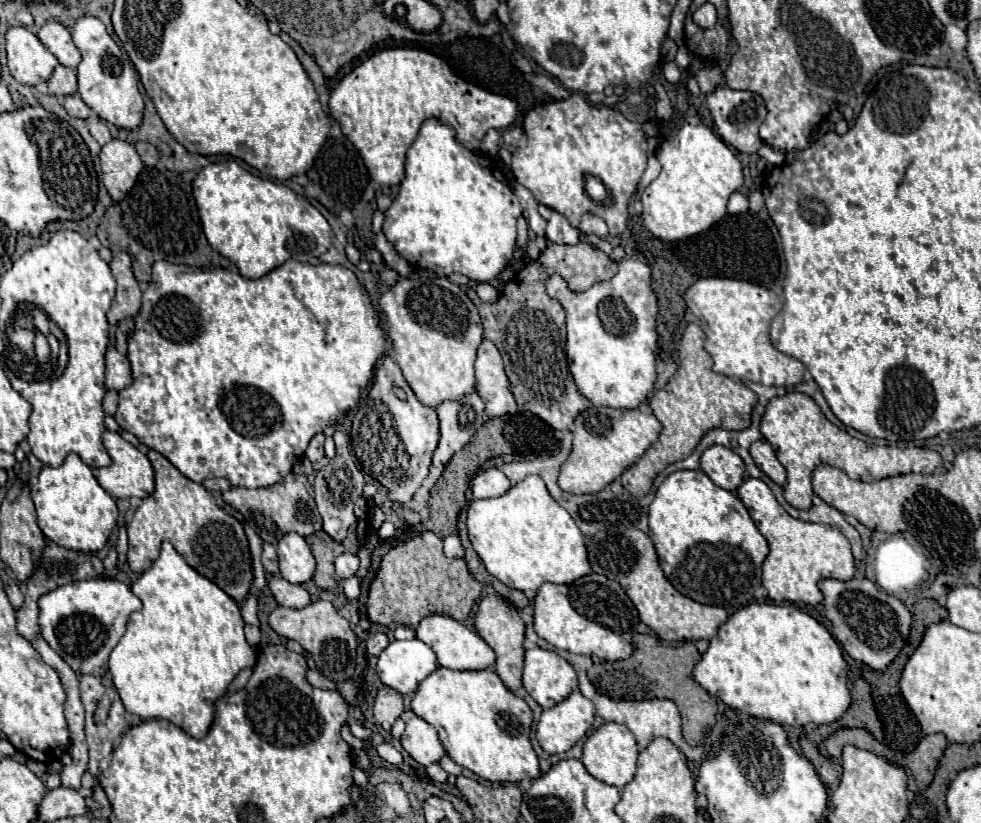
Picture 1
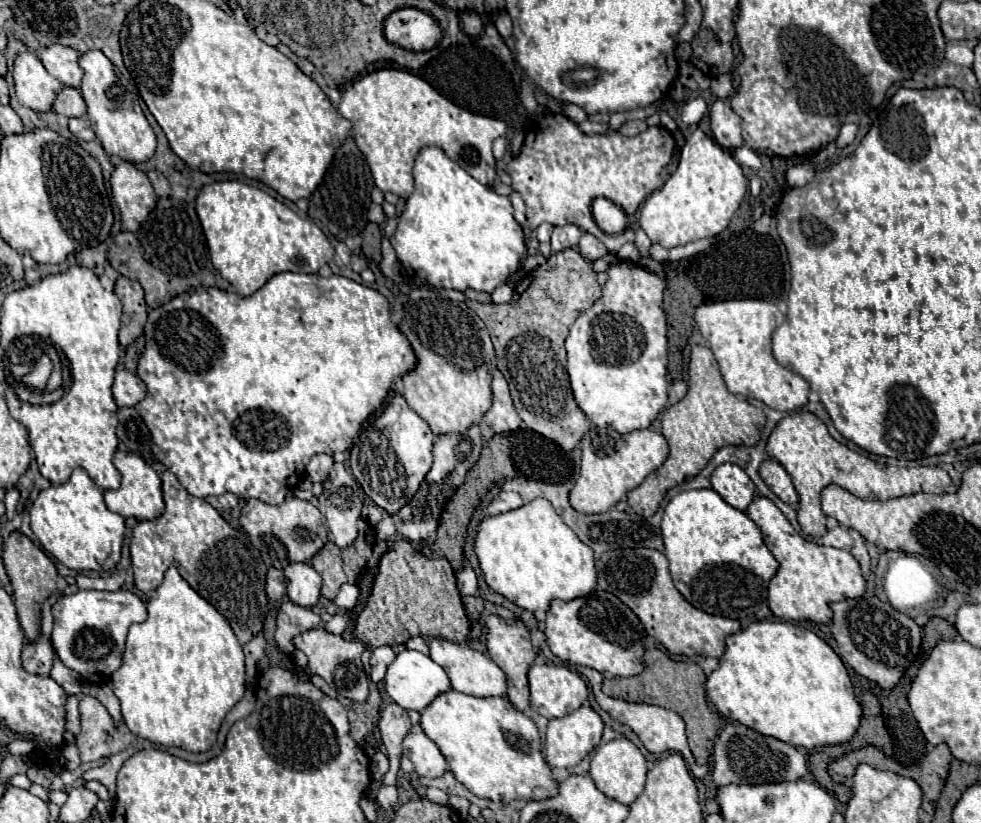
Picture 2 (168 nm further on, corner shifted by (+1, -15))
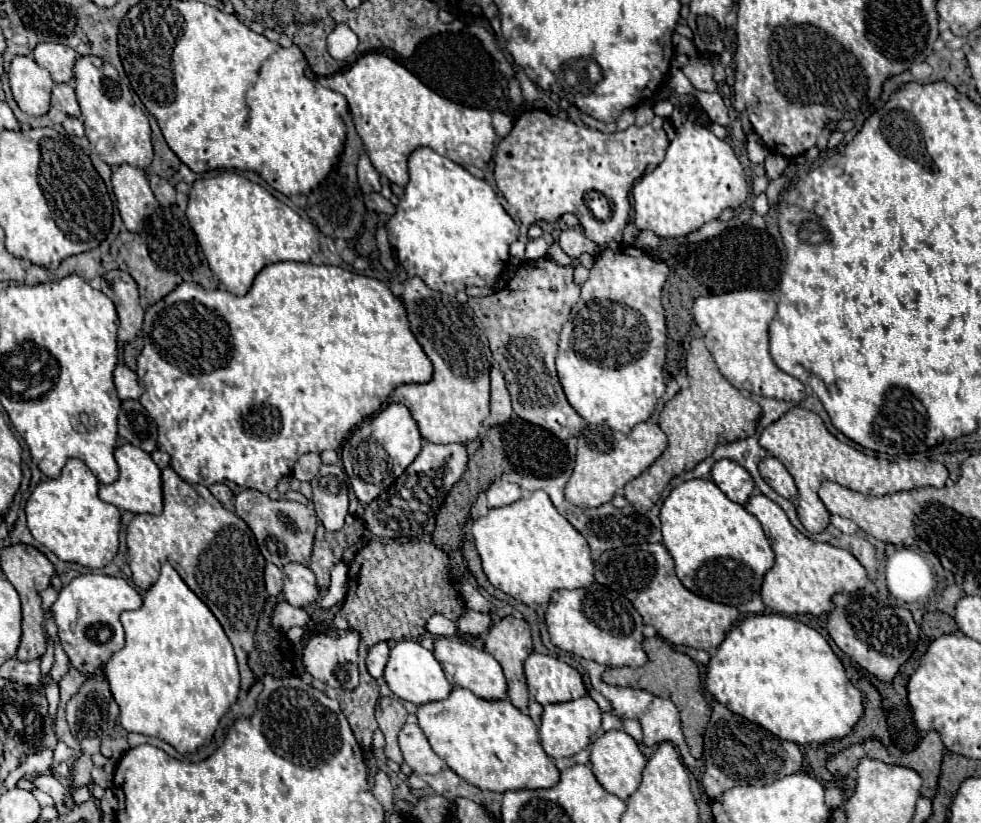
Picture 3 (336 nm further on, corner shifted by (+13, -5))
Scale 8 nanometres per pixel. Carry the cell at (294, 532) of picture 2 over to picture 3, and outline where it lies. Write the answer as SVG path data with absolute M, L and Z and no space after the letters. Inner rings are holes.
M241 490L235 496L235 512L251 526L259 550L267 562L283 568L289 562L307 562L313 550L313 536L317 528L317 516L313 504L301 504L291 500L271 500L267 494L257 490Z

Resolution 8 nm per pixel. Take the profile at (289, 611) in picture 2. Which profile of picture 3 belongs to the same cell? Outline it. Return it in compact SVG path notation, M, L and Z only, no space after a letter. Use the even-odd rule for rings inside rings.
M279 602L273 612L273 628L287 632L291 626L307 626L309 614L303 608L295 608L289 602Z

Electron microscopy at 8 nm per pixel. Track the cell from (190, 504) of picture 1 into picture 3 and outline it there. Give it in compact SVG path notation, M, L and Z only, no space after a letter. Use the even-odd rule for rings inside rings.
M171 468L163 470L163 496L165 496L165 510L161 516L147 516L137 514L127 530L127 546L129 546L129 566L133 570L133 582L141 590L149 590L157 576L163 562L169 562L185 580L185 584L209 606L209 610L215 614L215 618L225 628L227 636L233 642L234 652L237 658L240 684L243 691L248 692L254 684L254 676L248 666L248 655L253 650L253 634L257 628L259 614L263 612L267 590L263 582L265 572L265 558L259 552L259 546L255 542L255 536L251 528L231 510L225 510L215 496L199 484L187 484L181 480L177 472Z

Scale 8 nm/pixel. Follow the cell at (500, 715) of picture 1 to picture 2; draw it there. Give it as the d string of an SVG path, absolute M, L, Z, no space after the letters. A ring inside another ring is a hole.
M447 690L439 694L421 712L419 724L423 732L437 744L437 748L445 756L453 776L475 796L503 804L509 804L511 800L543 800L555 796L557 782L551 778L551 768L545 764L541 756L541 740L537 726L533 724L531 718L519 712L505 696L477 698L477 696L461 694L457 690Z

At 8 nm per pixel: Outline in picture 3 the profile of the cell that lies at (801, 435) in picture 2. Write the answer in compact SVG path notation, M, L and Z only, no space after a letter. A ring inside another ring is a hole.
M801 406L791 408L783 418L767 426L759 438L759 444L777 460L783 462L783 466L793 476L797 488L799 488L799 504L797 514L801 524L809 532L823 532L829 526L829 510L823 506L821 498L817 496L819 484L823 480L837 482L845 488L851 488L855 492L867 494L867 496L885 496L901 490L913 490L923 486L935 486L943 488L949 472L941 462L918 461L914 458L889 462L879 460L839 442L823 424L821 416L817 416L811 410L805 410Z

